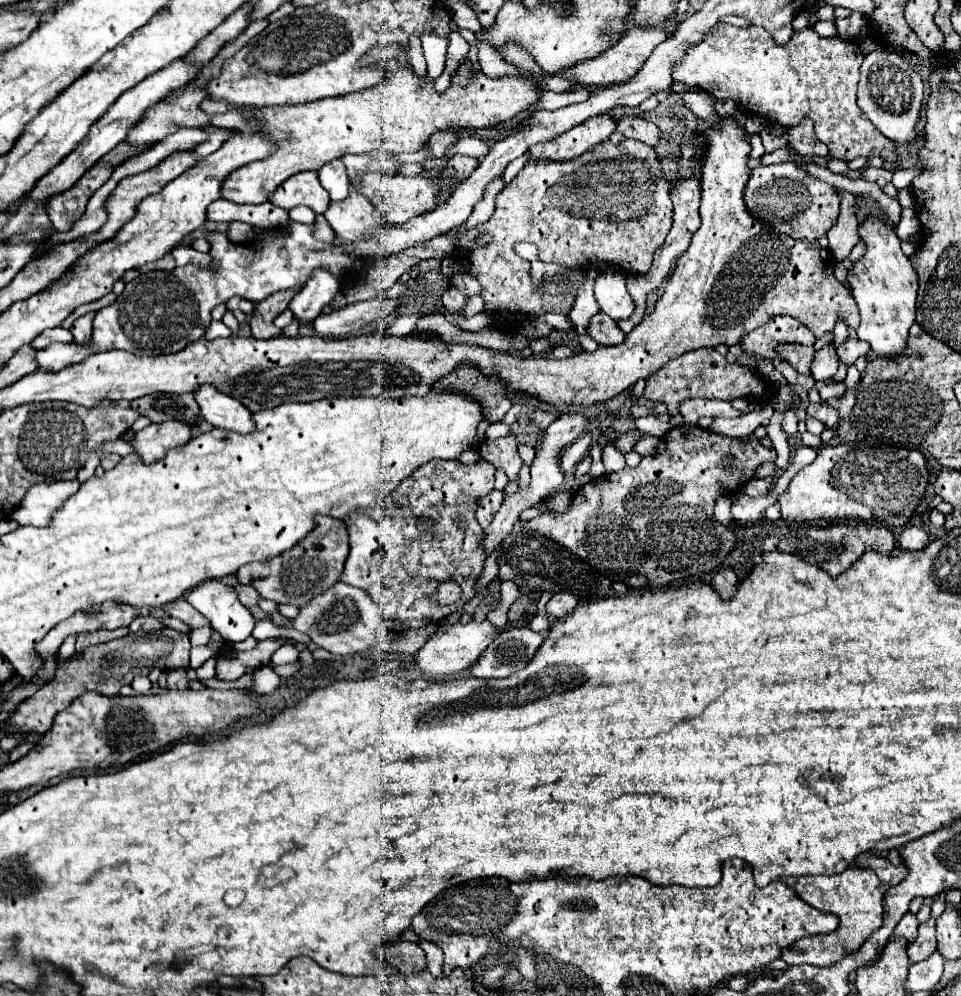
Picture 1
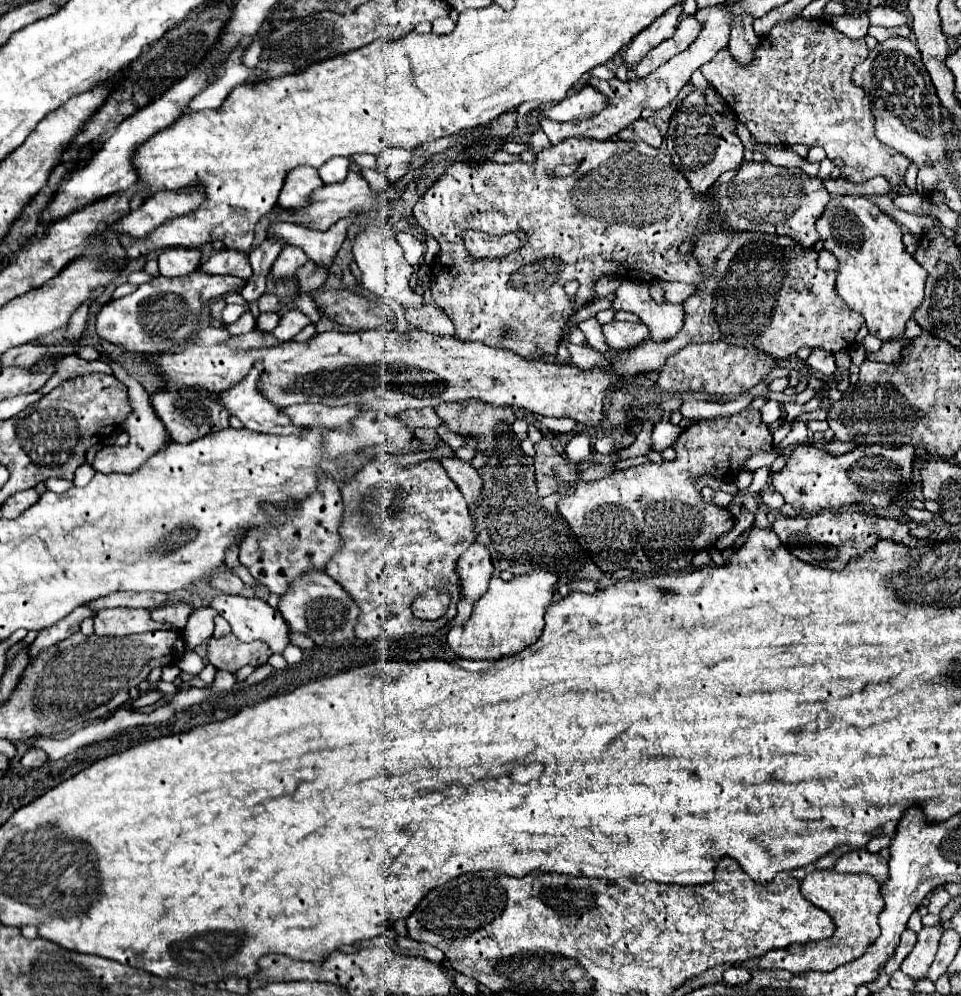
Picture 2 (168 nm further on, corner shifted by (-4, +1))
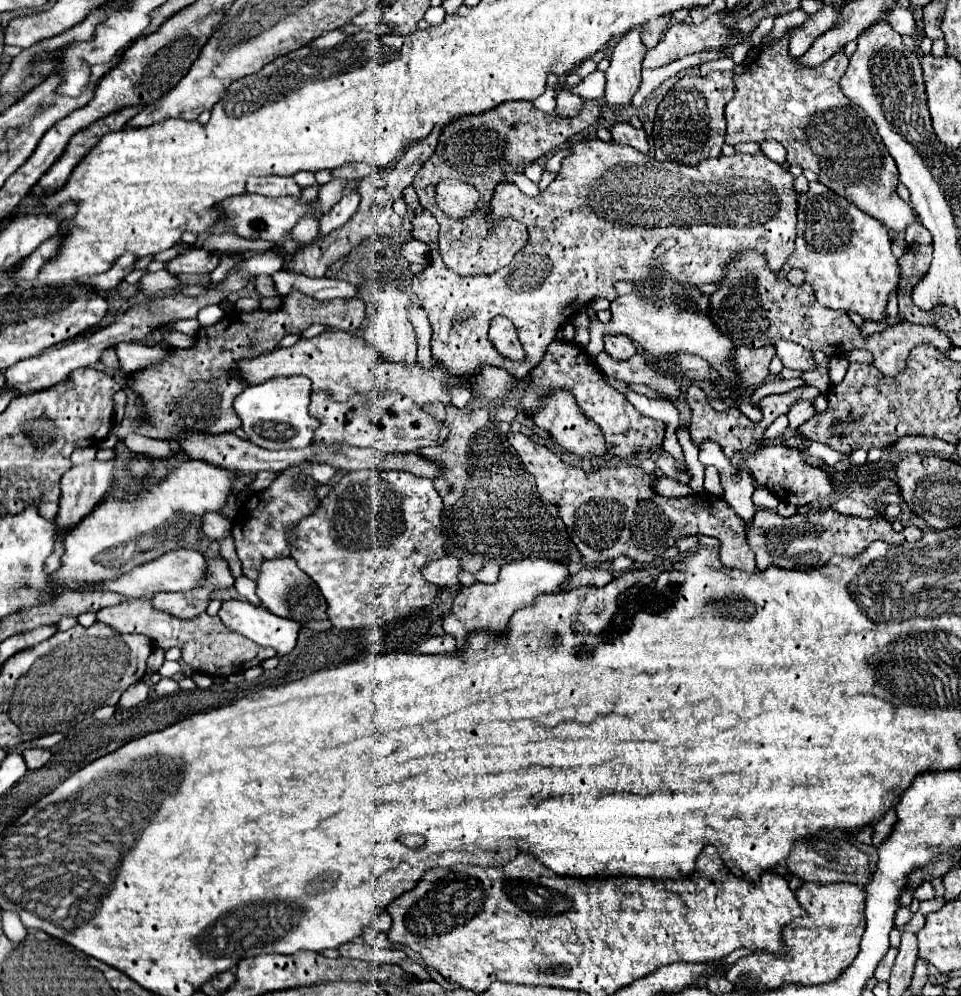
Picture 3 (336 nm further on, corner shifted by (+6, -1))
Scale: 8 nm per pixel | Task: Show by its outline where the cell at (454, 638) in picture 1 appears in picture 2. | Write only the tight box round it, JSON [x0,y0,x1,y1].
[446,570,556,660]

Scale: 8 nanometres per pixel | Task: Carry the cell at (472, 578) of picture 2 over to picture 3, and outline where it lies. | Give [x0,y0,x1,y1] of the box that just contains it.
[422,556,460,586]

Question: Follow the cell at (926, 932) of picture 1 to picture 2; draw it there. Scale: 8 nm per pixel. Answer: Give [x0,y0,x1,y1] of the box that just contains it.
[900,924,942,980]

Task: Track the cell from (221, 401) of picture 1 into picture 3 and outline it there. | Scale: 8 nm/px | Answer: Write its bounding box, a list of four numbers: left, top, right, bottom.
[234,376,320,450]

